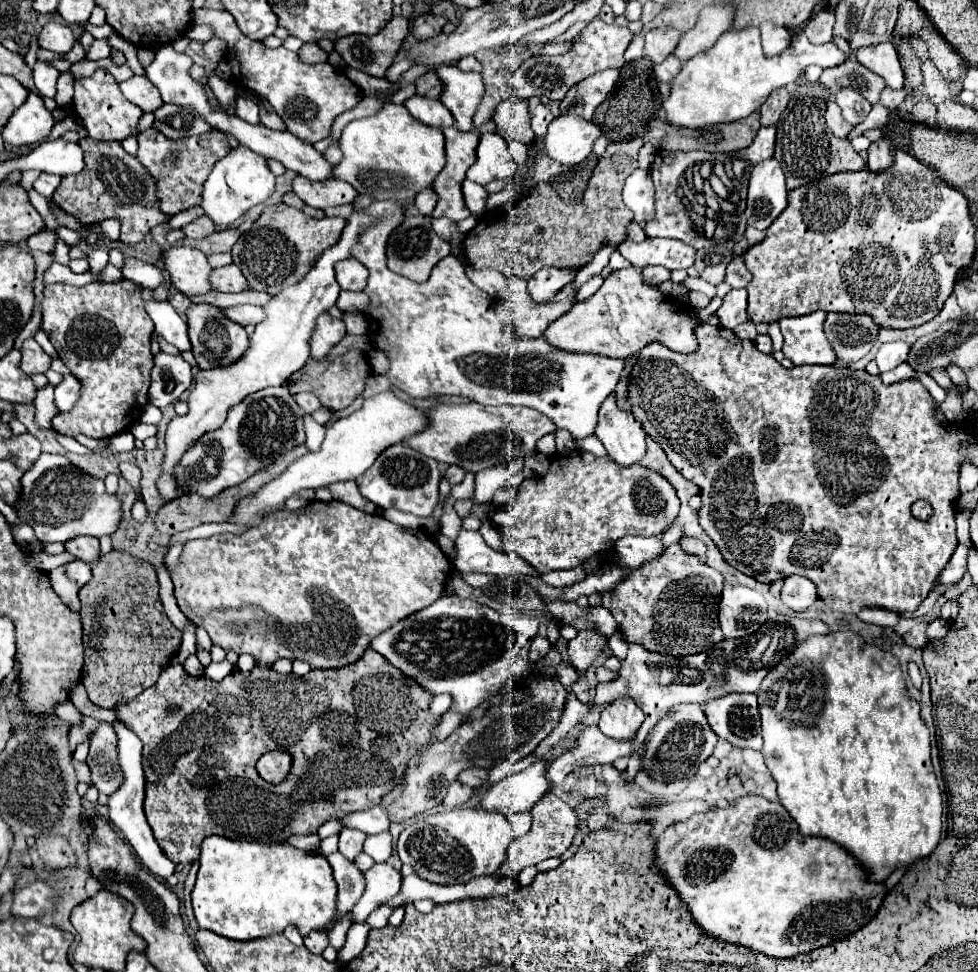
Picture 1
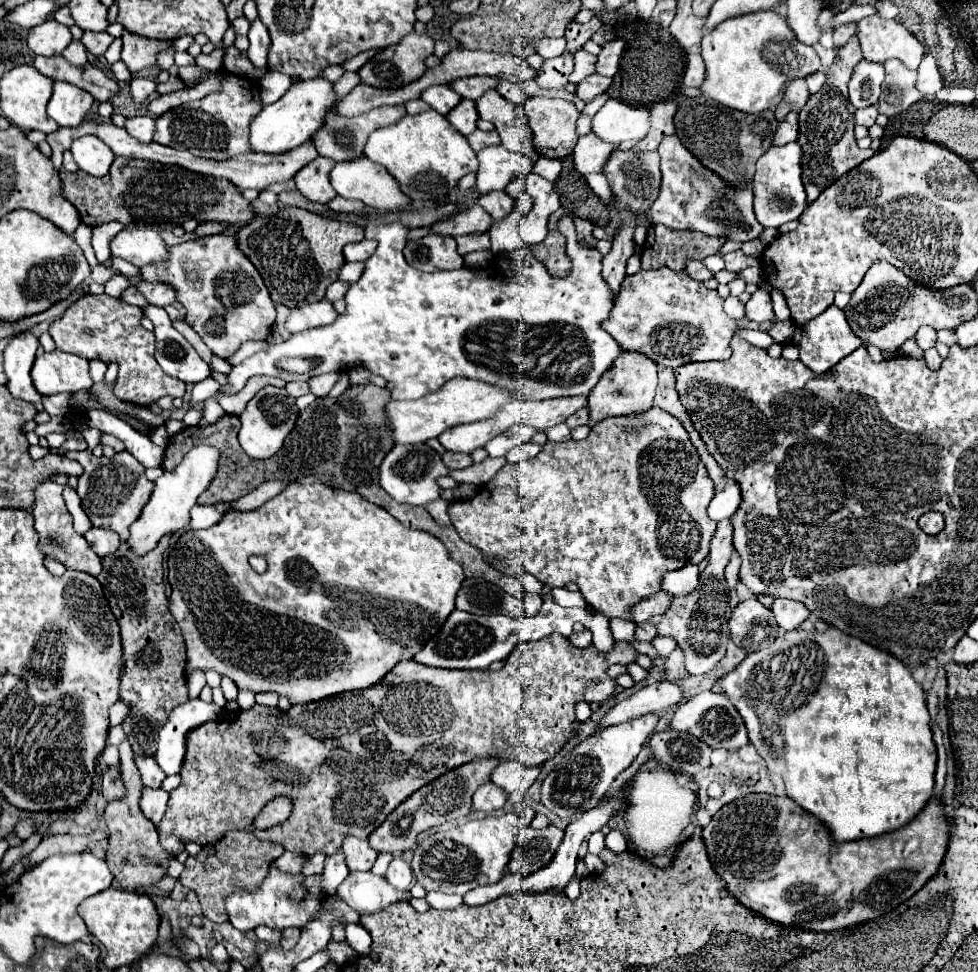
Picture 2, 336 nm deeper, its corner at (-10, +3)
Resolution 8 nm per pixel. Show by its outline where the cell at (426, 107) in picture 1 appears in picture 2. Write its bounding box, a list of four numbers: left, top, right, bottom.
[421,85,461,115]

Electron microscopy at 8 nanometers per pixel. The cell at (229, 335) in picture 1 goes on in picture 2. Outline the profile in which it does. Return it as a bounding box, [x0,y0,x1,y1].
[143,235,275,359]

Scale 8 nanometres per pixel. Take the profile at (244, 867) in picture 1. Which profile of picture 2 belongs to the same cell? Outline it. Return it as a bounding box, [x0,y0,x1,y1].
[225,865,325,931]

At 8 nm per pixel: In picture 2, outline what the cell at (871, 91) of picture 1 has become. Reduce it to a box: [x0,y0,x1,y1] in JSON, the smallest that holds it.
[877,59,923,117]

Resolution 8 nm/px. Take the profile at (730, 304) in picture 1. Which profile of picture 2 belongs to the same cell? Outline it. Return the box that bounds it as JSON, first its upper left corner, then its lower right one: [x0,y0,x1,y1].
[745,289,775,323]

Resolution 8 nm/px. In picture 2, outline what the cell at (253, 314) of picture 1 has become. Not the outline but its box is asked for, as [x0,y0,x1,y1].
[285,299,337,333]

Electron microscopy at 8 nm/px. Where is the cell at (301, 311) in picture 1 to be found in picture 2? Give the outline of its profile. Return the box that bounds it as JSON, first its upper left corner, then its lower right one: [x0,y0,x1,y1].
[127,443,219,555]

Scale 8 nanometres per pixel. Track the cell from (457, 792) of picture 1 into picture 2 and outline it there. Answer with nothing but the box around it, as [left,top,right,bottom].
[473,781,507,813]

